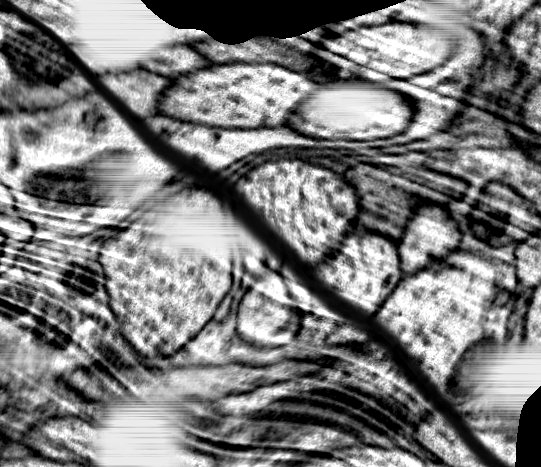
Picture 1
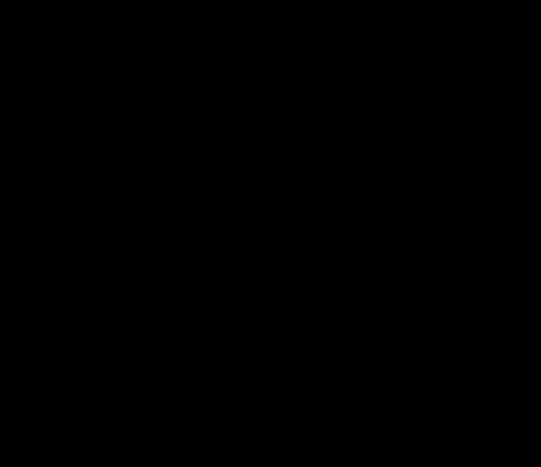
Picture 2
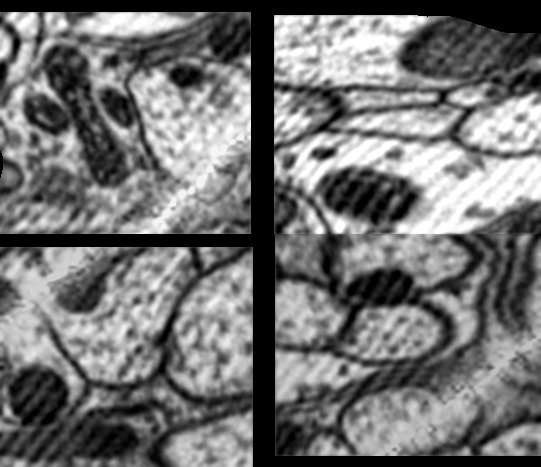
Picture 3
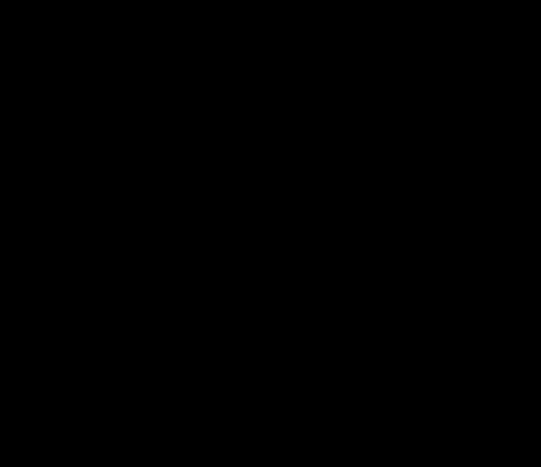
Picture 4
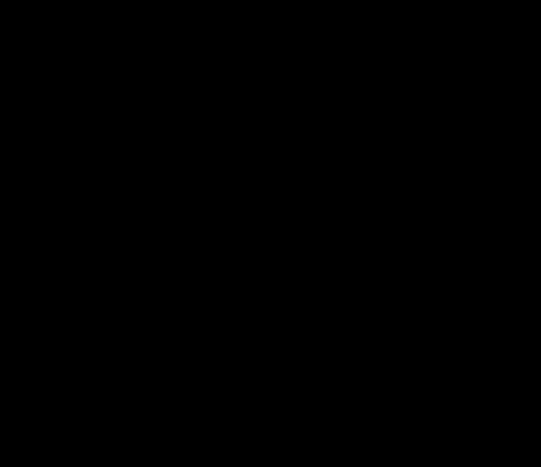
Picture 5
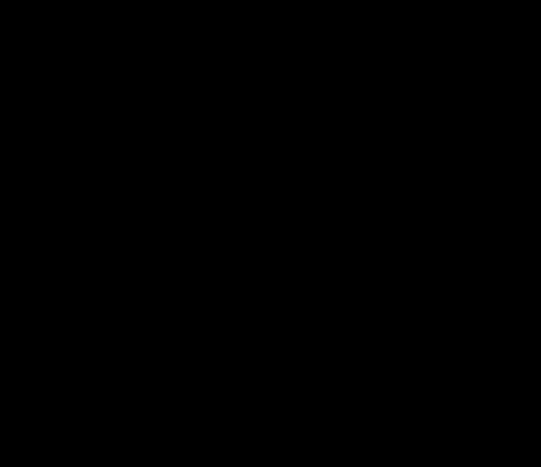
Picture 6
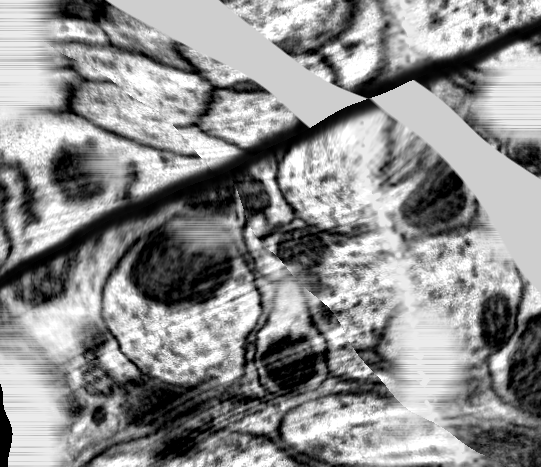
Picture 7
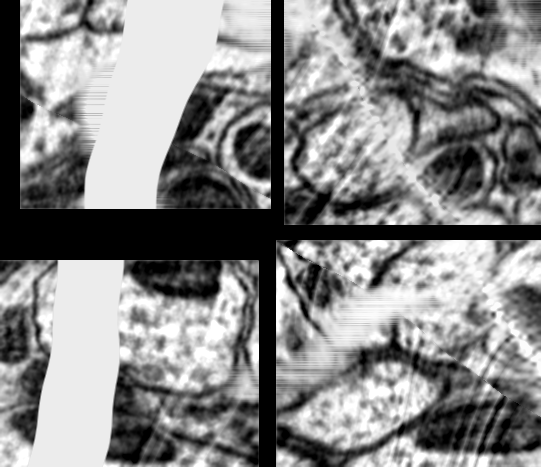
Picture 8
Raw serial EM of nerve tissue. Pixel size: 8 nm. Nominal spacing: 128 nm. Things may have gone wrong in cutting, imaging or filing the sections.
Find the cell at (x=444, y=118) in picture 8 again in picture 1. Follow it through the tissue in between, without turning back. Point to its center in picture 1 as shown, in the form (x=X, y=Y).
(x=387, y=192)

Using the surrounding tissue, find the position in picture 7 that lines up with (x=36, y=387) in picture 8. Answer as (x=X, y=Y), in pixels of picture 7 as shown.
(x=136, y=412)

